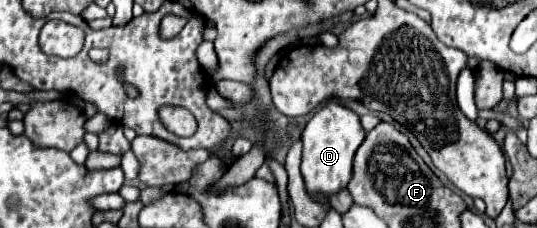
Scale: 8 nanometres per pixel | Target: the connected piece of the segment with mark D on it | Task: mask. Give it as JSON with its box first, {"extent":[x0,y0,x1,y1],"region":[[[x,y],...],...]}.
{"extent":[301,99,365,197],"region":[[[329,99],[305,125],[301,133],[303,143],[303,163],[301,173],[305,179],[307,193],[313,197],[315,193],[331,195],[343,187],[347,187],[351,179],[351,163],[357,147],[365,139],[365,129],[361,127],[359,115],[345,107],[339,99]]]}

